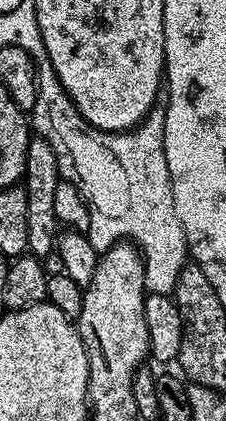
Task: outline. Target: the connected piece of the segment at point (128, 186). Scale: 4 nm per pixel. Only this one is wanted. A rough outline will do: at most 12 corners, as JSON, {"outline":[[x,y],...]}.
{"outline":[[48,56],[35,104],[74,152],[94,241],[142,253],[150,292],[188,264],[164,158],[165,107],[92,126]]}

